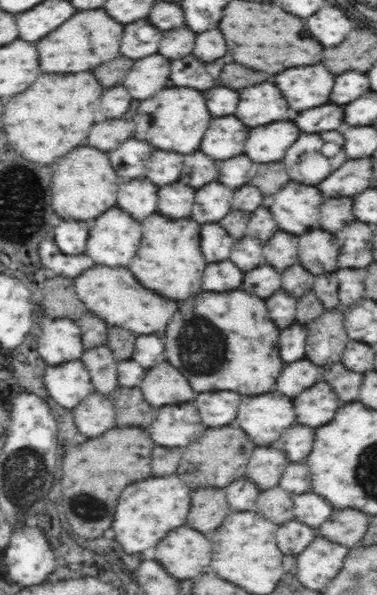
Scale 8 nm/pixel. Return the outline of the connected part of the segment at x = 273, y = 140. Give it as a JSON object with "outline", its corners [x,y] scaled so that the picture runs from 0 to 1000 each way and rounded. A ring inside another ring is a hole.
{"outline":[[[735,203],[660,220],[650,237],[650,257],[666,271],[724,274],[756,264],[756,254],[788,237],[793,213],[772,203]]]}

